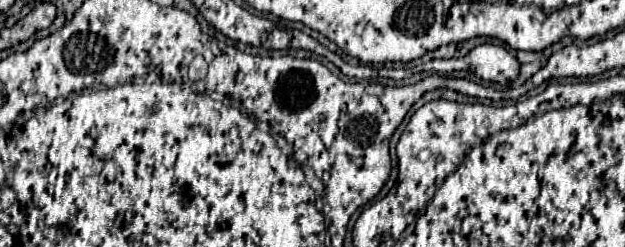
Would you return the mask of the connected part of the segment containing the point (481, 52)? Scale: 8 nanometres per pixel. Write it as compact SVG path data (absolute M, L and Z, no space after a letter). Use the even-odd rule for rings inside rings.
M479 45L469 51L463 59L431 59L417 67L419 71L431 73L451 73L461 69L473 69L479 79L493 81L493 83L511 83L519 75L517 59L499 45Z

